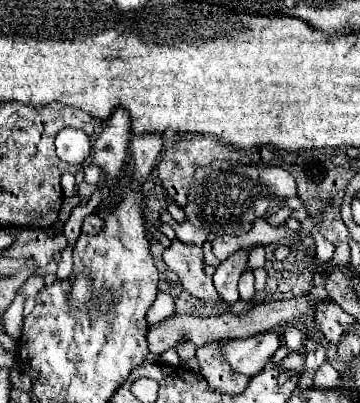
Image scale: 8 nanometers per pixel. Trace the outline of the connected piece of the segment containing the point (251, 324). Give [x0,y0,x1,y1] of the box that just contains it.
[147,286,331,356]

